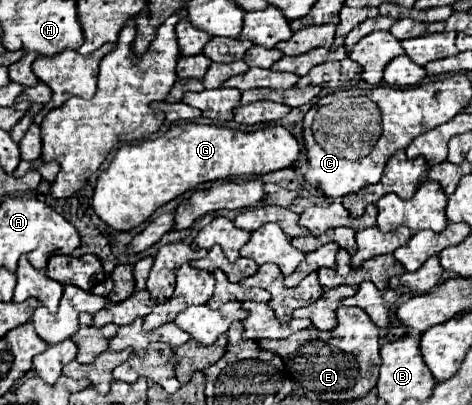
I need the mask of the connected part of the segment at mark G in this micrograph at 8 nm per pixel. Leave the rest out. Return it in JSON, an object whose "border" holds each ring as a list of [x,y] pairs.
{"border":[[[177,124],[155,140],[125,144],[111,166],[99,176],[93,210],[113,230],[131,230],[143,224],[159,206],[193,190],[197,184],[231,176],[269,174],[289,168],[299,158],[299,144],[283,126],[239,132],[223,126]]]}

